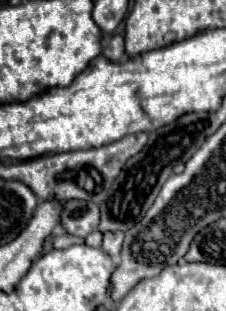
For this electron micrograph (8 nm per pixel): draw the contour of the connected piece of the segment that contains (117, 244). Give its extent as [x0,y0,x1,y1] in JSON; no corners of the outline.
[102,232,124,258]

